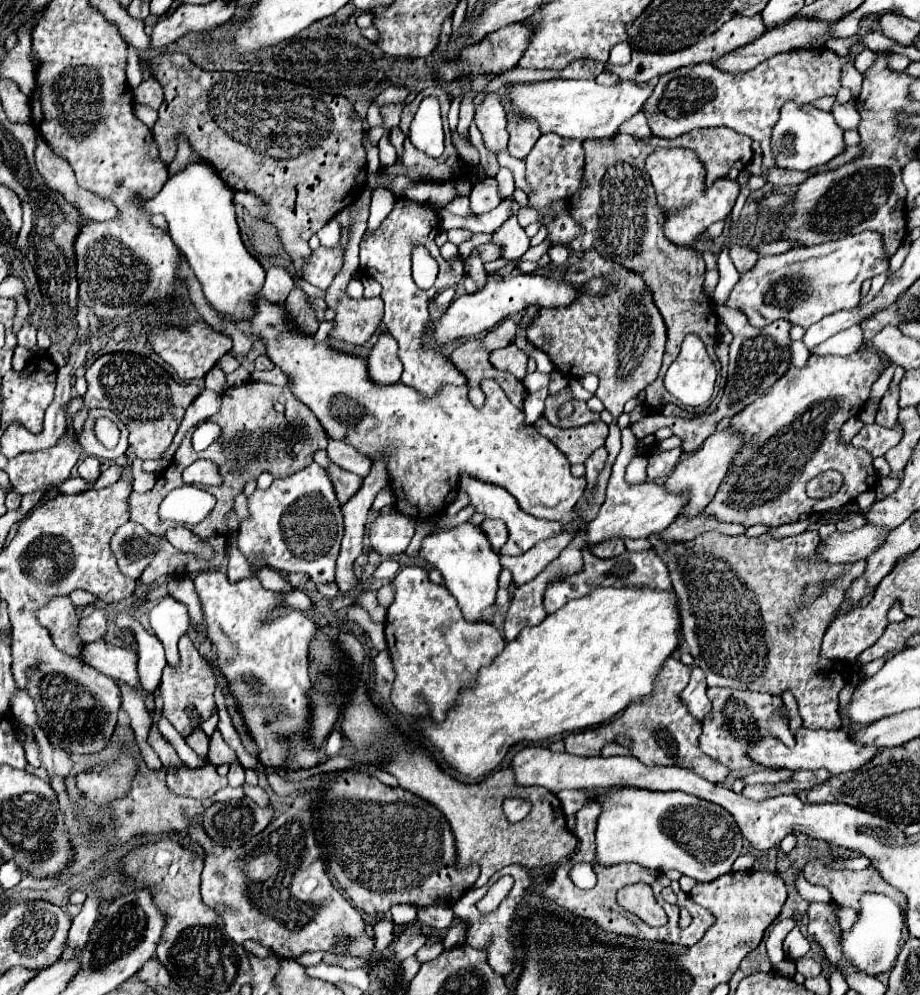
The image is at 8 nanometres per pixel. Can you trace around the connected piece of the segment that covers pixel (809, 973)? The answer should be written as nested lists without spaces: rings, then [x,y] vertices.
[[[802,957],[802,959],[796,959],[796,967],[798,967],[798,973],[802,973],[804,977],[816,977],[822,967],[816,959],[808,959],[808,957]]]

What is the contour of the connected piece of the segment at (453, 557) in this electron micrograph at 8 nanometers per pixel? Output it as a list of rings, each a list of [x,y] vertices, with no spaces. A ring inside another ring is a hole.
[[[464,523],[456,529],[438,527],[438,533],[424,539],[420,553],[442,573],[444,585],[456,597],[464,617],[476,623],[486,621],[484,611],[496,603],[498,575],[502,571],[502,565],[498,561],[498,555],[492,551],[488,539],[484,539],[482,529],[470,523]]]

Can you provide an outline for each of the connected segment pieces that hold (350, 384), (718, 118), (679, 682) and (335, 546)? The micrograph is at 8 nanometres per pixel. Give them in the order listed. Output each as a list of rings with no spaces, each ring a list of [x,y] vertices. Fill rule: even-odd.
[[[256,297],[254,315],[248,321],[252,337],[264,341],[266,355],[276,367],[284,371],[284,375],[288,377],[290,391],[298,401],[302,401],[312,409],[312,413],[326,429],[328,437],[356,447],[370,461],[386,463],[390,489],[396,497],[394,509],[398,513],[418,521],[430,521],[442,517],[448,509],[446,507],[450,499],[448,493],[452,489],[452,501],[454,501],[462,475],[470,475],[482,483],[506,489],[526,513],[550,521],[568,519],[574,505],[582,497],[586,479],[572,477],[568,459],[550,439],[540,435],[534,425],[524,423],[524,411],[510,403],[510,399],[494,379],[484,379],[480,383],[482,391],[486,393],[486,405],[482,409],[476,409],[468,399],[470,385],[462,387],[444,385],[432,397],[426,397],[404,383],[394,383],[394,385],[374,383],[368,375],[366,359],[334,349],[326,341],[318,343],[312,333],[302,331],[298,325],[290,321],[290,313],[284,303],[272,303],[264,301],[264,297]]]
[[[818,47],[780,53],[742,73],[728,73],[714,67],[712,63],[688,65],[684,69],[662,75],[642,111],[648,117],[652,133],[658,137],[672,139],[692,129],[724,125],[736,133],[748,135],[752,141],[758,141],[766,151],[770,145],[772,125],[778,121],[780,105],[784,105],[788,99],[804,105],[824,95],[836,95],[840,89],[840,75],[844,65],[854,59],[854,53],[840,57],[826,47]]]
[[[670,657],[664,663],[664,669],[660,671],[656,691],[652,693],[650,699],[646,699],[642,703],[628,705],[628,709],[624,709],[620,717],[616,717],[608,723],[602,723],[598,727],[592,727],[592,729],[586,729],[586,731],[580,731],[580,733],[566,735],[564,737],[566,751],[572,753],[572,755],[584,755],[584,757],[600,755],[600,749],[606,743],[612,743],[618,735],[628,735],[634,741],[632,755],[638,761],[642,761],[644,765],[678,765],[678,767],[694,771],[696,775],[704,777],[706,781],[712,781],[712,783],[724,781],[726,775],[730,773],[728,767],[718,763],[710,755],[702,753],[702,749],[698,745],[702,725],[700,725],[700,721],[696,721],[690,715],[690,711],[686,709],[686,705],[680,699],[680,693],[684,691],[684,687],[690,681],[692,669],[694,669],[694,665],[688,667],[680,659]],[[648,729],[650,729],[650,733],[656,733],[656,735],[648,735]]]
[[[312,463],[306,469],[286,479],[274,479],[274,483],[266,491],[258,491],[258,489],[254,491],[254,495],[248,499],[248,509],[250,509],[250,519],[246,519],[238,531],[238,549],[248,557],[248,561],[252,563],[258,561],[260,567],[270,567],[276,571],[306,573],[314,583],[334,581],[336,557],[338,557],[342,535],[344,535],[344,515],[336,499],[332,479],[328,477],[328,471],[324,467],[320,467],[318,463]]]

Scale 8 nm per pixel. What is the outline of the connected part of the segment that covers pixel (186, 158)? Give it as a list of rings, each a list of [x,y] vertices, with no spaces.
[[[178,137],[178,139],[180,139],[178,141],[178,157],[170,165],[170,173],[172,173],[172,169],[182,169],[184,165],[188,165],[192,161],[200,161],[200,157],[196,153],[192,153],[188,141],[184,141],[184,137]]]

